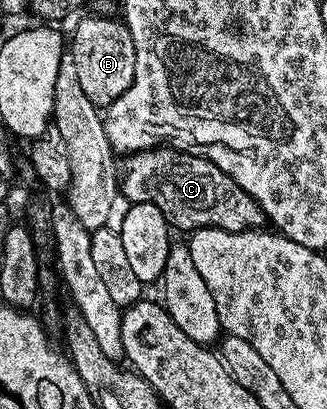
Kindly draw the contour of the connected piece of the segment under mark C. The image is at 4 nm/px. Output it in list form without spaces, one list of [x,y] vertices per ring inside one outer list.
[[[168,147],[128,154],[119,165],[119,193],[132,203],[155,203],[174,230],[226,229],[228,233],[242,233],[245,229],[260,230],[267,221],[255,198],[215,163]]]

